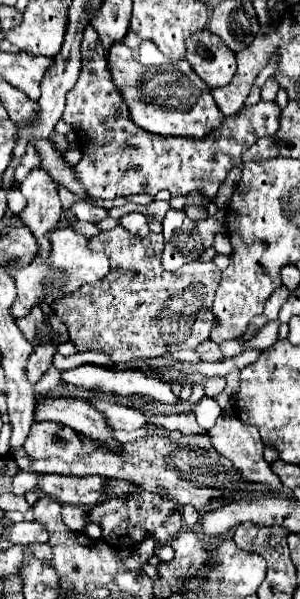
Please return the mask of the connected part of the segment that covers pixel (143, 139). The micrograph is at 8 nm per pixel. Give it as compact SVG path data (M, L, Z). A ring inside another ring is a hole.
M89 25L83 33L83 69L79 75L79 81L75 87L67 93L67 107L63 113L63 121L71 123L75 133L79 133L79 147L83 151L83 159L79 165L75 165L75 173L79 173L79 181L83 181L83 187L91 197L97 199L115 199L115 197L127 197L135 193L147 193L147 195L157 195L159 191L169 191L171 195L187 195L191 191L203 191L205 205L203 207L185 207L189 217L193 221L207 219L207 203L215 197L219 185L227 177L227 173L241 163L243 151L247 151L257 139L261 137L271 137L279 129L279 113L281 109L273 101L259 101L253 107L241 109L233 117L225 117L223 125L211 133L211 137L205 137L203 141L187 141L185 137L151 137L145 129L139 129L129 117L129 107L125 105L121 91L115 87L111 71L107 67L107 55L103 47L99 45L99 35L95 29Z

